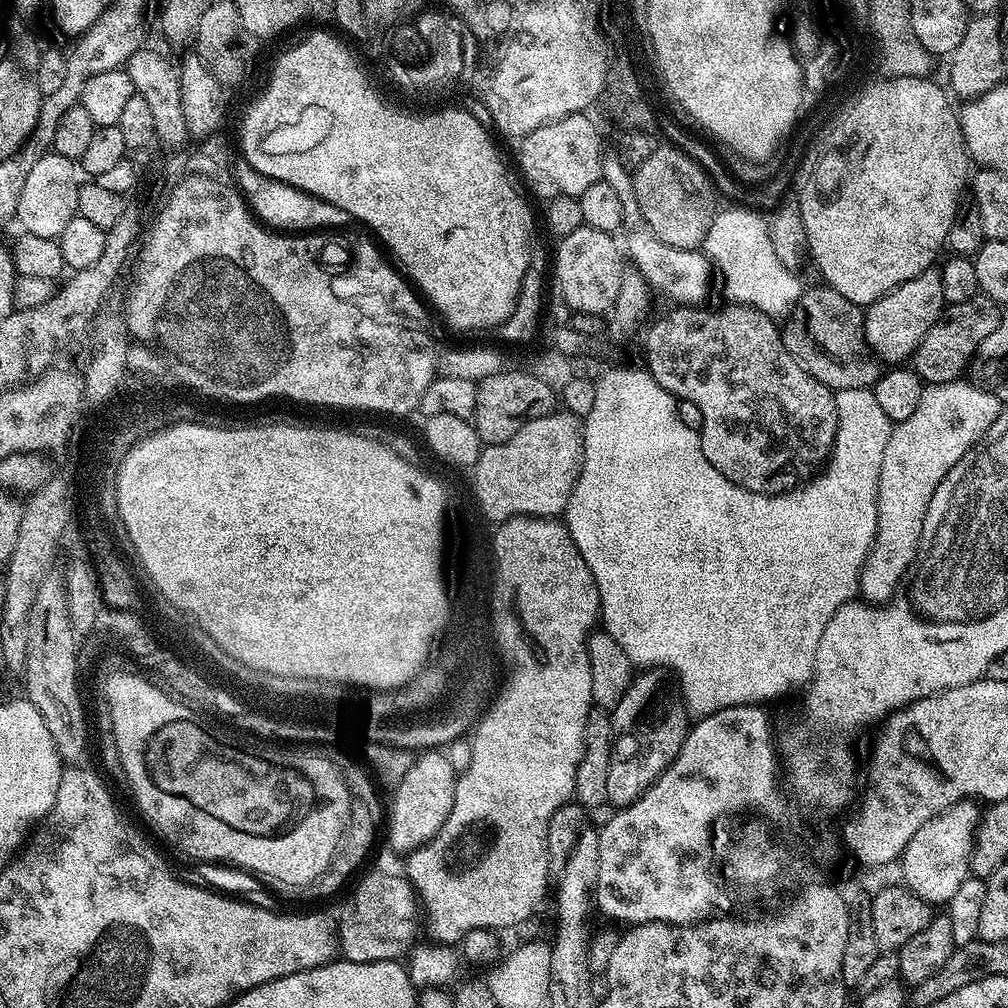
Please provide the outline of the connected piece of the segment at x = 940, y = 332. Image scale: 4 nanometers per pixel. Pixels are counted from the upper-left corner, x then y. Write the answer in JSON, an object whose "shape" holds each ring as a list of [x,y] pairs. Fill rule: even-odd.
{"shape":[[[978,294],[966,302],[947,305],[934,322],[934,326],[926,330],[926,338],[918,342],[916,353],[910,358],[911,367],[925,385],[945,384],[961,379],[968,363],[977,359],[982,342],[986,342],[986,338],[990,338],[990,334],[994,334],[1000,324],[1001,311],[1001,305],[983,294]]]}

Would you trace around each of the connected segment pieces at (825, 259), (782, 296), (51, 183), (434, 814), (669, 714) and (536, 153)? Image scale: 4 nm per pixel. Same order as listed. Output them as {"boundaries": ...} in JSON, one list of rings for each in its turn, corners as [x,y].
{"boundaries":[[[[900,76],[896,83],[880,84],[874,87],[867,94],[863,95],[856,104],[855,111],[843,120],[842,126],[832,135],[831,145],[826,154],[819,154],[815,157],[816,165],[800,192],[798,203],[802,210],[802,222],[808,239],[808,250],[810,260],[816,263],[818,271],[824,275],[823,283],[829,288],[838,290],[842,298],[850,302],[867,306],[881,300],[887,292],[893,292],[902,282],[910,282],[910,278],[918,278],[918,274],[929,271],[937,263],[936,255],[948,243],[950,234],[950,222],[954,222],[954,210],[958,206],[961,196],[965,195],[966,185],[970,180],[970,157],[968,146],[964,143],[964,131],[960,129],[960,117],[957,109],[952,109],[948,101],[949,93],[939,88],[932,81],[932,78],[922,76]]],[[[737,207],[717,211],[702,245],[711,267],[724,279],[723,299],[748,304],[773,318],[787,318],[800,303],[801,277],[778,262],[778,254],[774,254],[774,246],[770,246],[767,219],[751,207]]],[[[51,150],[38,158],[38,162],[34,162],[34,170],[30,170],[30,175],[22,186],[22,198],[18,198],[15,215],[27,235],[55,240],[60,237],[62,230],[66,230],[66,222],[78,215],[78,194],[82,180],[81,177],[76,177],[76,172],[78,173],[77,161],[62,158]]],[[[424,750],[415,757],[413,764],[410,766],[409,770],[406,772],[406,776],[402,778],[399,785],[394,788],[394,794],[396,797],[392,800],[392,813],[387,813],[386,824],[388,820],[388,844],[396,852],[401,852],[401,854],[407,854],[412,851],[413,848],[420,848],[428,840],[433,840],[438,834],[438,830],[442,830],[442,826],[446,822],[446,818],[450,814],[450,810],[454,806],[454,794],[456,793],[456,782],[458,779],[458,773],[450,766],[447,755],[440,750]]],[[[648,666],[641,672],[644,672],[641,676],[640,673],[633,675],[632,684],[626,690],[626,694],[622,694],[622,698],[610,712],[614,739],[610,754],[610,775],[606,782],[606,794],[608,804],[612,806],[633,804],[670,767],[678,750],[682,750],[682,742],[688,737],[690,713],[684,702],[684,693],[680,691],[680,682],[676,673],[659,666]]],[[[588,114],[564,116],[519,141],[520,168],[529,186],[541,196],[541,201],[547,202],[556,196],[579,198],[586,186],[594,186],[594,182],[601,179],[602,147],[595,123],[597,121]]]]}

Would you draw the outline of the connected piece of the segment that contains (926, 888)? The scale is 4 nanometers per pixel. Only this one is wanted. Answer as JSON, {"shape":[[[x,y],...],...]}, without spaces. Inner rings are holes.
{"shape":[[[975,803],[955,804],[942,814],[930,818],[930,822],[926,822],[926,826],[922,826],[922,830],[910,838],[902,857],[902,880],[909,891],[931,906],[947,905],[948,900],[954,898],[958,886],[962,886],[962,882],[970,876],[968,863],[980,813],[981,809]]]}

